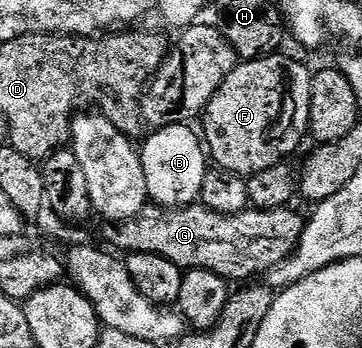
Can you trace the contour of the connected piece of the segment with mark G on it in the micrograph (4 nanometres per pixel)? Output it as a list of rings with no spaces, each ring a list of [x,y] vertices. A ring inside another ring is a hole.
[[[146,205],[133,219],[106,226],[109,228],[105,231],[105,239],[110,248],[118,247],[113,249],[121,253],[155,253],[167,257],[167,261],[185,271],[207,269],[226,281],[249,281],[252,275],[264,276],[299,245],[306,220],[300,219],[293,210],[292,206],[287,206],[270,211],[246,209],[234,215],[224,215],[204,205]]]

